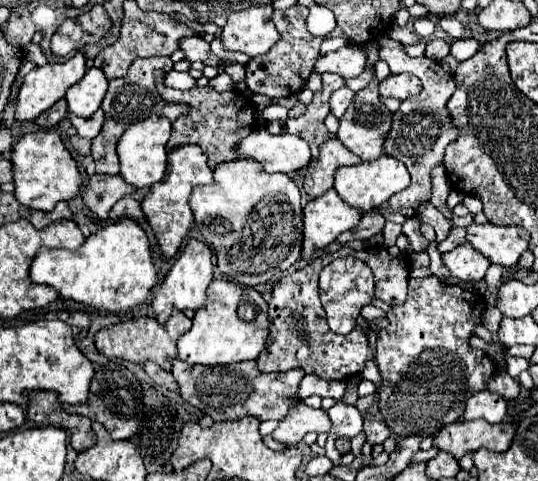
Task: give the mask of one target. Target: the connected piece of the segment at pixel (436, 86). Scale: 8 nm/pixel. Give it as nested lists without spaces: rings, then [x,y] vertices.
[[[390,37],[380,39],[380,59],[388,63],[392,73],[406,71],[416,75],[422,81],[422,91],[414,97],[408,97],[402,101],[400,109],[392,113],[392,129],[384,141],[384,153],[390,157],[396,157],[408,167],[408,173],[412,175],[412,183],[408,189],[396,193],[390,199],[390,207],[394,213],[402,213],[406,217],[414,217],[422,203],[430,201],[432,195],[432,169],[444,161],[444,149],[458,139],[458,129],[452,123],[450,111],[448,111],[448,99],[456,91],[454,75],[444,71],[444,67],[438,61],[432,61],[428,57],[408,57],[404,47],[400,43],[394,43]]]

